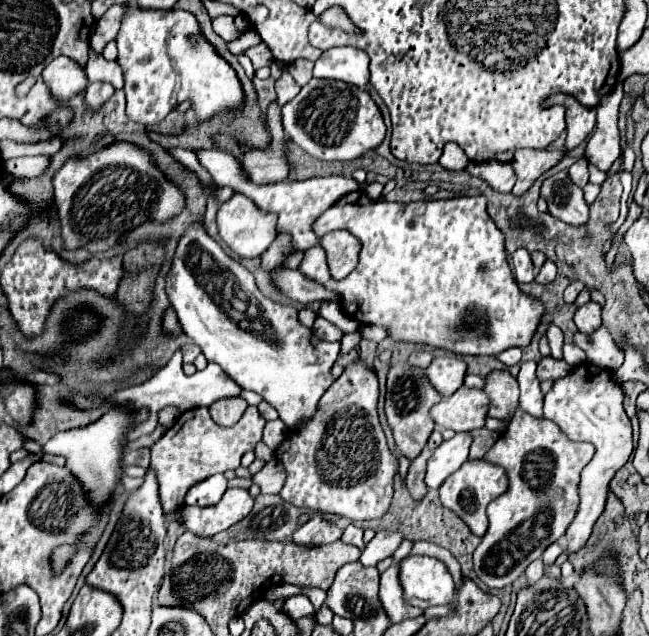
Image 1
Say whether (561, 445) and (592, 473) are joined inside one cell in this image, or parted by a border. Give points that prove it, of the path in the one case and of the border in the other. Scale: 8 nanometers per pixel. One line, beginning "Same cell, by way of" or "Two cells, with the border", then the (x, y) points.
Two cells, with the border (595, 449), (593, 459), (581, 472), (578, 487)

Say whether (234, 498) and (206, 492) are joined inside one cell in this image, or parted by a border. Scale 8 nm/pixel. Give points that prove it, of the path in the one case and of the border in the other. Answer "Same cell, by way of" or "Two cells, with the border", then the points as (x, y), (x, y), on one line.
Two cells, with the border (185, 505), (200, 507), (214, 506), (215, 504), (218, 504), (221, 501), (221, 498), (223, 498), (228, 488)

